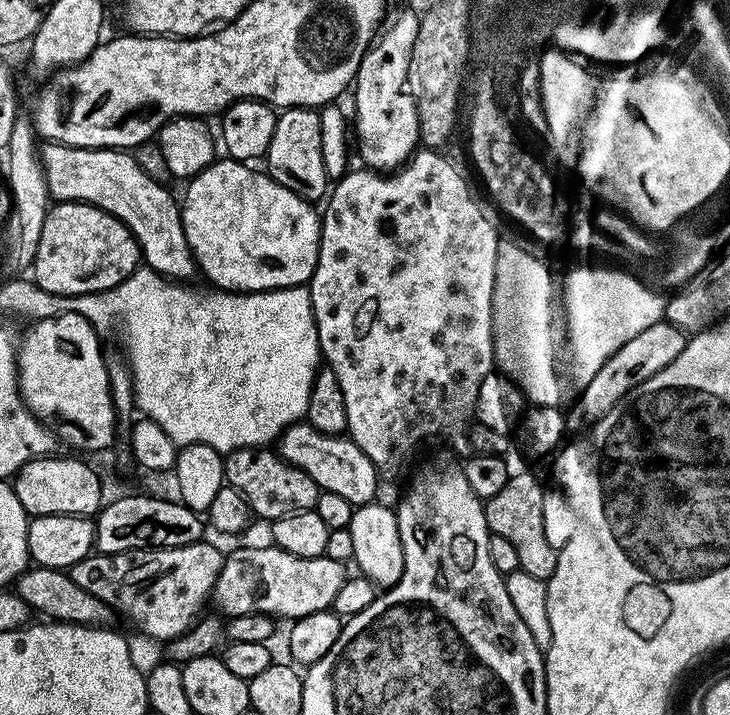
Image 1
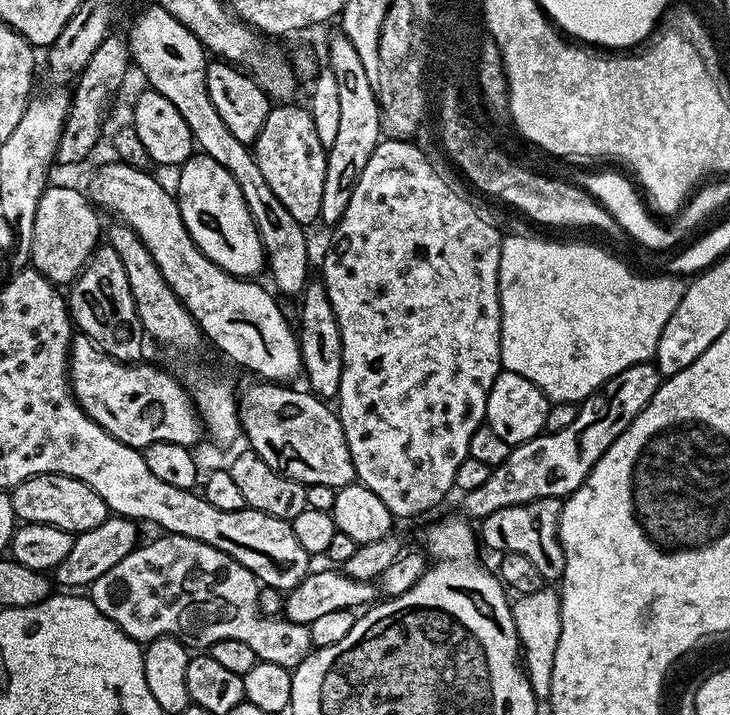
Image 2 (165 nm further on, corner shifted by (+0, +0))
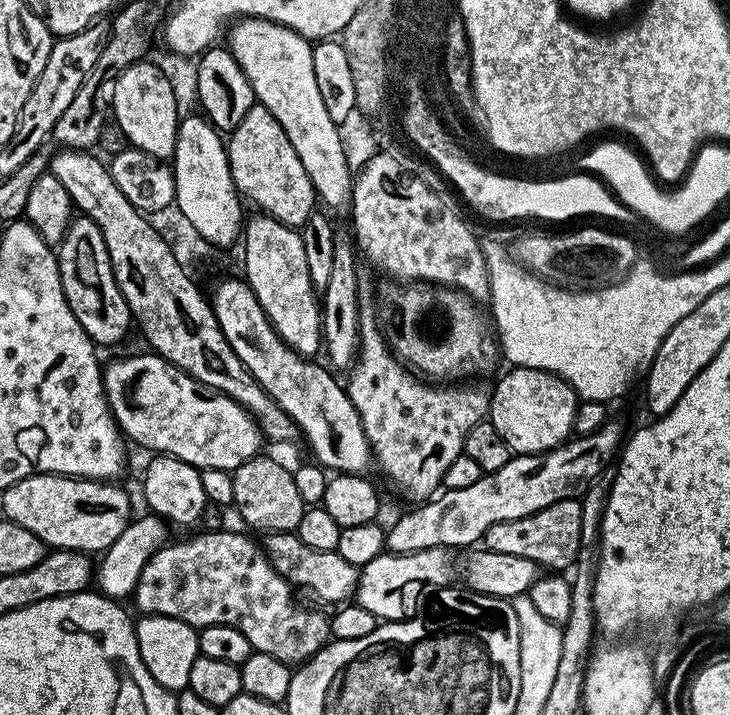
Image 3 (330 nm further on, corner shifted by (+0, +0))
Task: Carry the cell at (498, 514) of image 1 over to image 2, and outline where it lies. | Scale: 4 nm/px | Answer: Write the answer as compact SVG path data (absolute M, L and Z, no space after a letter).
M555 496L538 498L518 506L502 506L494 514L483 517L478 524L478 540L495 554L522 554L544 575L545 581L556 582L563 577L566 558L560 541L561 501Z

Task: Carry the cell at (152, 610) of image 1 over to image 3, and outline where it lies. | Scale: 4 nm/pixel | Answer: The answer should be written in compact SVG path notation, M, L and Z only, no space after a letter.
M204 532L177 544L165 543L159 547L142 568L134 601L137 613L146 616L176 616L197 630L221 624L234 626L250 638L253 649L278 658L283 664L299 666L318 654L330 640L330 620L320 612L299 608L292 597L293 585L280 577L269 562L263 547L240 532Z

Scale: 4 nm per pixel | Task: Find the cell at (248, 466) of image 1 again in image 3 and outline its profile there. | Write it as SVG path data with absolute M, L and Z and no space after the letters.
M258 454L254 458L250 458L246 462L242 462L242 466L238 466L232 472L232 481L234 482L234 498L232 504L236 512L249 524L252 528L257 528L260 534L270 532L290 532L295 533L298 522L302 522L302 514L306 505L302 502L302 494L298 494L298 486L294 483L292 477L293 469L287 468L284 464L279 464L272 456L264 456Z

